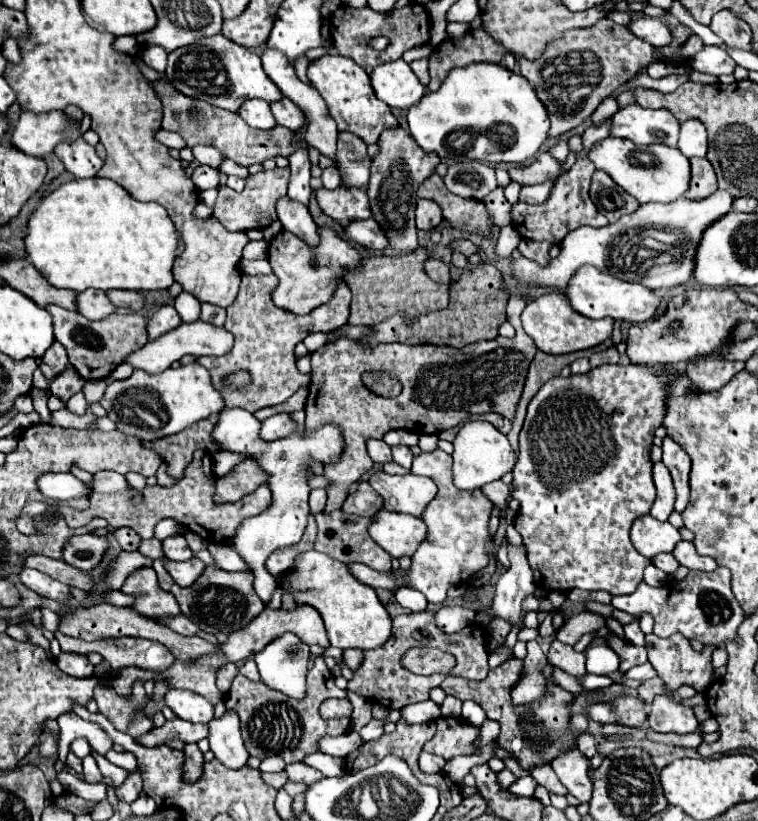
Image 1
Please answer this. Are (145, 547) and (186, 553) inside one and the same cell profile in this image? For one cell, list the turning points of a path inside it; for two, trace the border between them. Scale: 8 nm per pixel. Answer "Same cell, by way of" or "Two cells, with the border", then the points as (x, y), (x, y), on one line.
Two cells, with the border (161, 541), (164, 556), (166, 556), (168, 562)

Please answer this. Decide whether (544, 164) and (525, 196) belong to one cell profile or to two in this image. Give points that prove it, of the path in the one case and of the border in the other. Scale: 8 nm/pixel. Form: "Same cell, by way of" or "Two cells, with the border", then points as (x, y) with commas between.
Two cells, with the border (523, 187), (538, 185), (542, 182), (545, 182), (546, 180), (549, 180), (550, 178), (556, 177)

